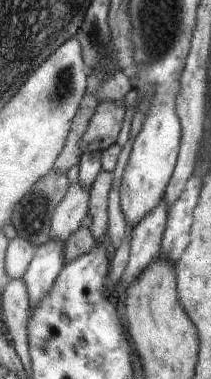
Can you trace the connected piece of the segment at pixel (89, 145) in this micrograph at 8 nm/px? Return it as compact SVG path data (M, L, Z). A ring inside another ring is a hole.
M119 96L117 101L103 100L97 105L95 114L79 142L82 154L102 153L117 142L117 136L125 118L123 107Z

